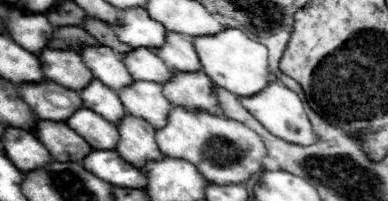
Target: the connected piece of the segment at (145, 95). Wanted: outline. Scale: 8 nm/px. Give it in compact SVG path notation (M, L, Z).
M137 80L117 94L129 114L147 120L155 128L163 128L167 124L167 116L173 106L163 96L161 84L149 84Z

